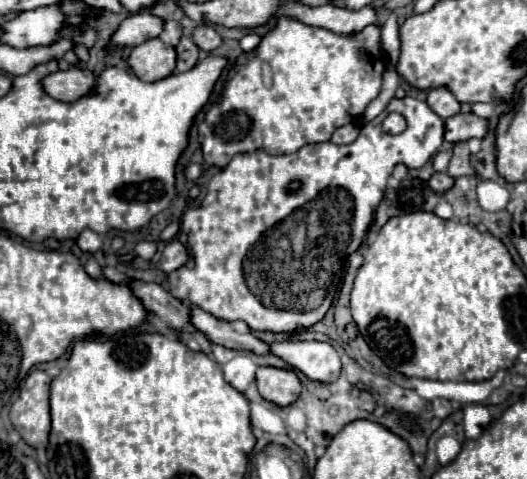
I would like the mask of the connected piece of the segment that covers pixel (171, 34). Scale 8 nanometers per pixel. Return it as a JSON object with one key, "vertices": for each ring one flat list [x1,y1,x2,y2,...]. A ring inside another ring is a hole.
{"vertices":[[165,20,165,22,163,22,163,32,161,32,159,38,161,38,167,46,177,46,181,34,183,34,183,32,181,32,179,22,175,22,175,20]]}

